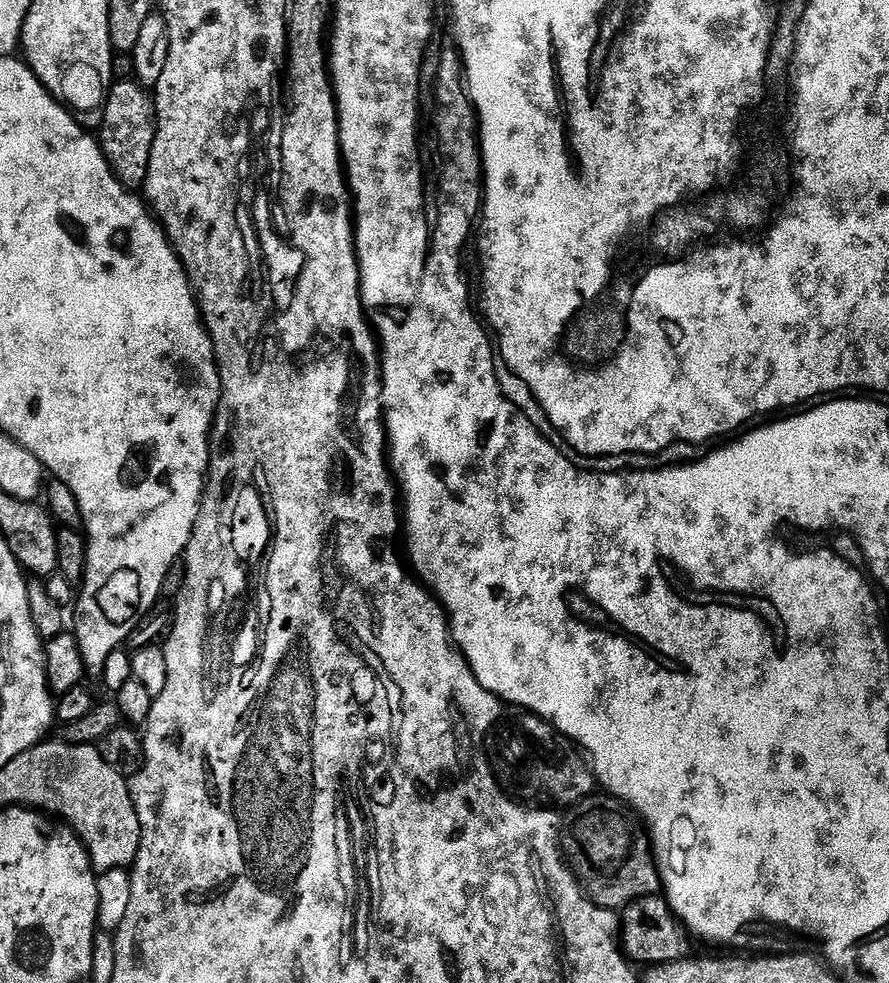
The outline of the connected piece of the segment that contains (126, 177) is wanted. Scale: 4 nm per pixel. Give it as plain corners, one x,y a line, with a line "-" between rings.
135,78
117,79
108,89
98,139
110,170
124,188
143,189
150,170
155,137
156,101
153,93

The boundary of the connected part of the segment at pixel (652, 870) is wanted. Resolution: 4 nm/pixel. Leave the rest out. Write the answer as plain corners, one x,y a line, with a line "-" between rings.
593,794
588,799
571,805
565,812
568,813
562,816
558,824
560,851
589,900
593,900
600,908
622,910
635,900
657,895
661,891
658,861
652,851
652,841
645,825
631,811
625,810
616,797

